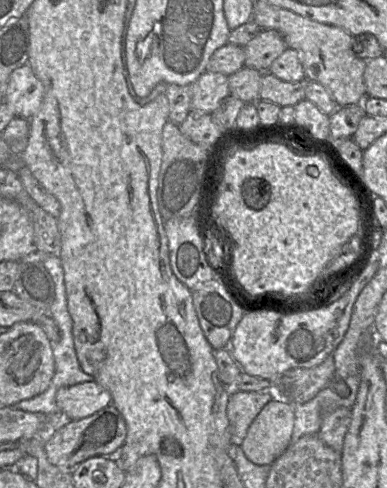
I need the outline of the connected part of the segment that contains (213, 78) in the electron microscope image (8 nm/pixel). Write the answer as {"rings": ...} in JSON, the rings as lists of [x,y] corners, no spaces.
{"rings":[[[206,71],[192,84],[193,96],[191,101],[192,110],[211,114],[216,111],[223,100],[230,93],[228,76]]]}

